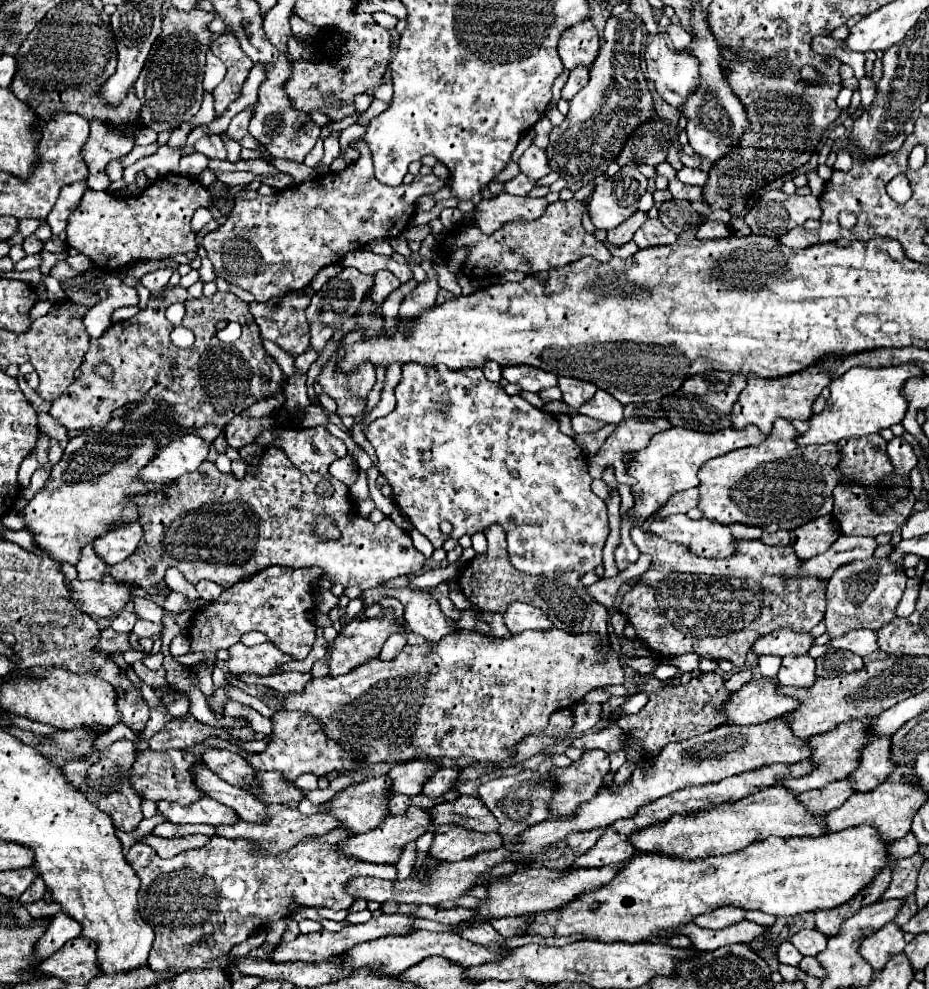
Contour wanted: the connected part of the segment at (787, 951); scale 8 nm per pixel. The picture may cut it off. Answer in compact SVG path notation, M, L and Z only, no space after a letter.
M783 942L779 946L777 954L779 954L779 962L781 964L789 964L789 966L799 966L799 962L803 958L803 954L799 954L799 950L791 942Z

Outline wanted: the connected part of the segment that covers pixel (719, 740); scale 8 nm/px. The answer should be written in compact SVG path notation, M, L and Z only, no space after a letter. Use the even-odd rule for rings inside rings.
M775 718L771 722L759 724L759 726L735 726L735 724L725 724L719 726L707 734L695 736L691 740L683 740L679 744L667 744L659 756L653 760L647 758L639 762L637 770L629 778L629 784L623 786L611 786L611 788L601 788L599 796L595 796L591 802L585 802L579 810L577 816L569 818L551 818L543 820L529 830L525 830L523 840L517 844L517 852L535 856L543 848L555 846L559 840L567 838L571 832L585 832L593 830L599 826L609 826L611 822L619 818L633 818L635 810L645 806L647 802L655 802L661 796L667 796L675 790L693 786L693 784L711 784L719 782L723 778L757 770L769 764L795 764L803 758L809 758L813 750L807 746L805 738L797 738L787 724L787 718Z

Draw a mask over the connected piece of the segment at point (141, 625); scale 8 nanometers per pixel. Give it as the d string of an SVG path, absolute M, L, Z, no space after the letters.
M139 620L139 622L135 624L135 630L133 630L133 632L135 632L139 638L145 638L145 636L159 636L161 628L163 628L163 624L155 624L155 622Z

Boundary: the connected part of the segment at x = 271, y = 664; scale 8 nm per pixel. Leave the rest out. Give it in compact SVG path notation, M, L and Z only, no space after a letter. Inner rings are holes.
M239 642L229 648L229 654L231 658L227 660L227 666L233 674L251 672L259 676L269 676L277 666L291 660L291 656L285 656L283 652L279 652L279 648L271 646L271 642L253 648L247 648Z

